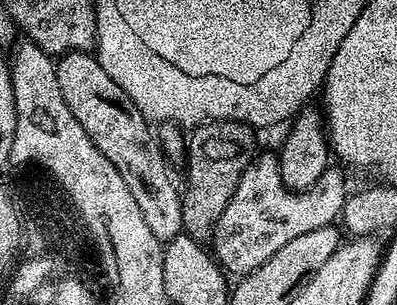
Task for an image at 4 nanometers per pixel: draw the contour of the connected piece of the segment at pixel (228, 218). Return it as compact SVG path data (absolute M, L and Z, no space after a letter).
M263 152L252 160L247 170L243 170L239 186L235 186L235 194L231 194L231 202L227 202L227 210L223 210L211 237L211 250L217 263L226 273L233 275L234 272L234 277L237 278L263 266L263 262L267 262L271 254L275 254L275 250L287 246L287 242L299 238L299 234L307 234L311 230L319 230L323 226L333 224L341 215L345 199L351 194L351 188L345 185L345 176L340 172L342 169L337 166L330 166L323 178L319 178L319 182L315 182L315 186L311 186L307 191L293 192L285 186L281 177L280 159L274 153L272 156L269 152Z

